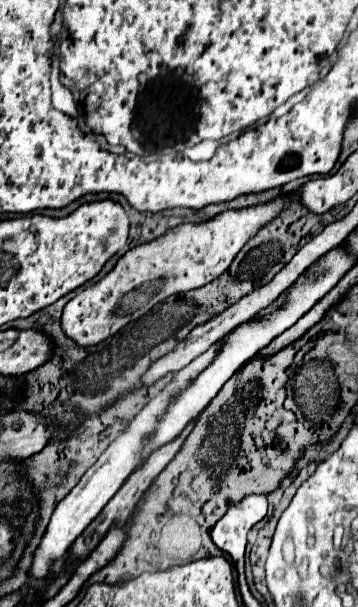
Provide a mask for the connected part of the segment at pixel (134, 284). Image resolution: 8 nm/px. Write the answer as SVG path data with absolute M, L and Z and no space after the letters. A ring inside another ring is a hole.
M280 198L262 206L228 210L206 224L182 224L168 230L158 240L132 248L118 260L110 274L106 274L98 284L82 290L66 304L62 314L62 328L66 336L80 346L98 344L124 328L124 324L146 314L164 298L212 282L228 270L230 262L248 242L248 238L254 236L264 224L274 220L284 204L286 200Z

